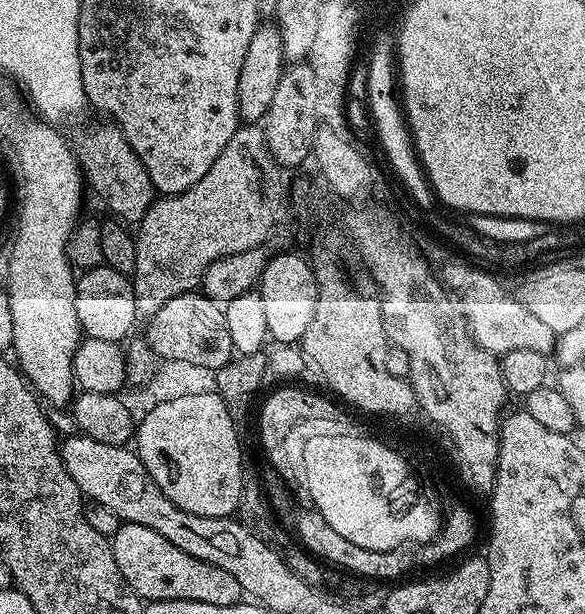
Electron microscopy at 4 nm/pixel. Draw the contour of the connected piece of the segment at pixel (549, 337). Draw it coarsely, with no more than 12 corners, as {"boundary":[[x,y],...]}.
{"boundary":[[449,269],[474,344],[504,355],[555,348],[547,327],[489,277]]}

